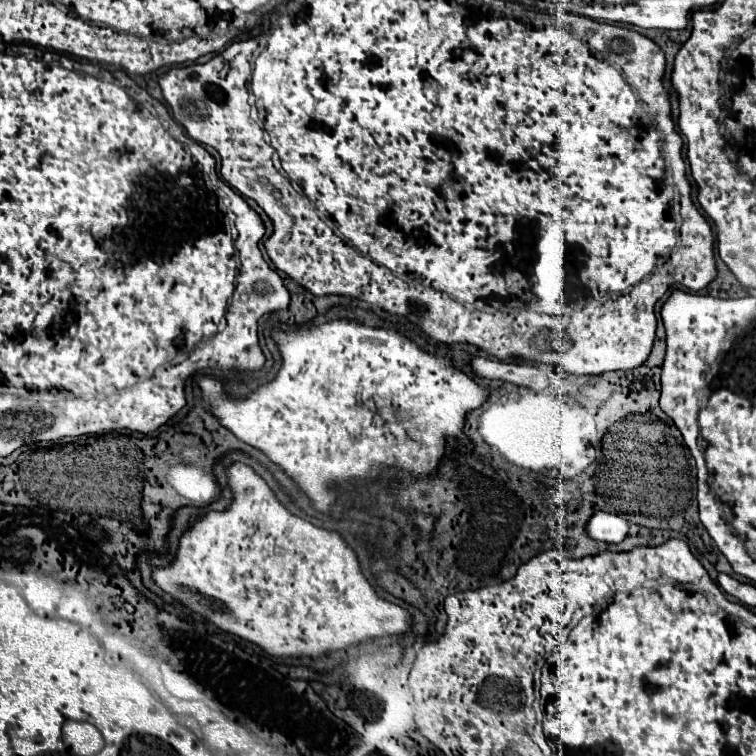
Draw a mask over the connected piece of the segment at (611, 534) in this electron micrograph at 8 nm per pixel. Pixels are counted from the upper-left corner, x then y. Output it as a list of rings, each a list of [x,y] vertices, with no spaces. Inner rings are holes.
[[[597,510],[585,524],[585,532],[597,542],[619,544],[627,536],[627,520],[617,514]]]

